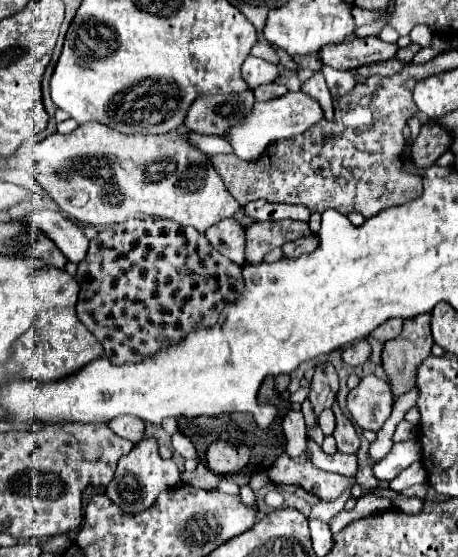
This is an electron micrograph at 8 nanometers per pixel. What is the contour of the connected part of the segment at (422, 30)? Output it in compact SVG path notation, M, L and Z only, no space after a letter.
M418 24L418 26L414 26L414 28L412 28L412 32L410 32L408 36L410 36L410 40L412 40L414 44L420 44L420 46L430 46L432 32L430 32L430 28L428 28L426 24Z

